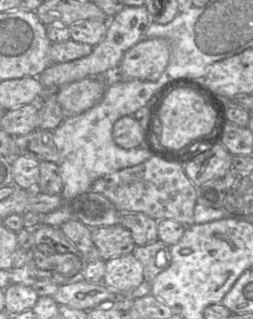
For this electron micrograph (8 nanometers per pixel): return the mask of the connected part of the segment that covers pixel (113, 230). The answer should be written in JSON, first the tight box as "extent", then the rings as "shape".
{"extent":[91,224,136,261],"shape":[[[120,224],[92,228],[91,236],[100,259],[104,261],[131,254],[136,248],[131,232]]]}

